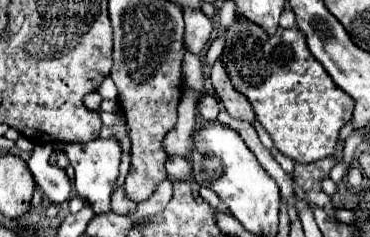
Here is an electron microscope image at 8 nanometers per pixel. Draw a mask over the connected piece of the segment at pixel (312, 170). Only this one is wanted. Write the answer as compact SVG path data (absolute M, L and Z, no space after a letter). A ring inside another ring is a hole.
M331 155L331 157L319 159L319 161L313 161L307 165L295 163L295 171L293 171L293 181L299 187L303 187L307 199L311 203L315 203L317 207L321 207L327 213L327 217L333 221L337 221L335 219L335 205L331 203L331 197L327 193L323 193L321 183L323 183L323 179L329 177L329 171L335 163L337 163L337 159Z

